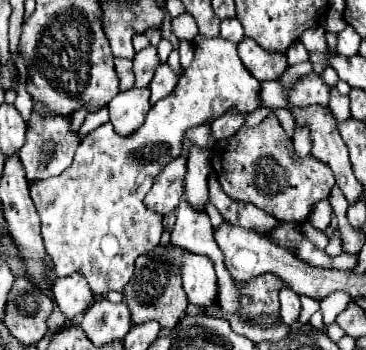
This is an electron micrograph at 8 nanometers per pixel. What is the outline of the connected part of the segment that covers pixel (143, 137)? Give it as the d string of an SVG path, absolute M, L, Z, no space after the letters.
M194 38L194 60L192 64L180 74L180 82L176 90L160 100L146 116L146 122L132 134L132 136L118 136L112 124L104 124L90 132L76 150L72 166L62 172L62 176L38 180L38 184L30 186L30 196L42 220L42 240L46 252L54 260L56 274L70 276L74 272L82 274L92 292L106 296L106 292L122 288L130 282L134 274L134 262L138 256L154 250L162 236L162 218L156 212L150 212L144 206L144 196L152 188L156 174L174 158L180 156L180 138L188 128L210 124L212 120L224 116L226 112L240 112L250 114L260 106L260 82L246 72L240 56L236 52L236 44L230 44L222 38Z

